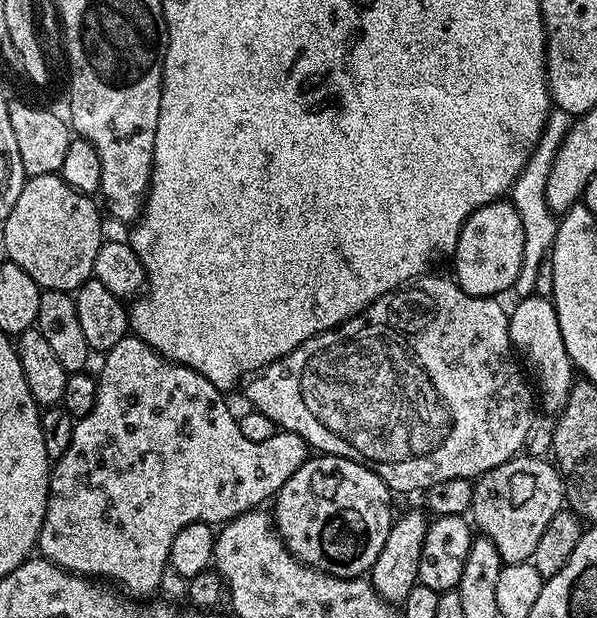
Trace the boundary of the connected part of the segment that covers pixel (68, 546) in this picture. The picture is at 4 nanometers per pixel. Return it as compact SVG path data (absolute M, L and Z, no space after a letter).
M131 333L125 335L122 341L118 341L118 345L103 352L102 359L104 364L100 367L100 375L95 376L94 409L90 409L86 417L75 420L66 453L59 455L51 464L48 477L48 504L40 530L38 551L43 558L55 563L64 571L91 577L97 581L111 581L132 597L152 597L164 579L164 571L166 575L169 570L170 541L174 541L178 529L183 529L191 523L223 525L229 519L237 519L242 513L263 508L264 502L267 499L269 502L275 497L282 489L282 485L286 485L286 481L290 481L296 470L310 458L310 448L305 439L298 437L298 433L290 433L283 429L277 430L276 435L266 441L250 441L242 433L239 418L235 414L232 416L232 411L224 400L227 399L225 392L218 390L206 377L202 377L202 373L181 363L163 359L153 347L146 345L146 341L142 341L136 335Z

